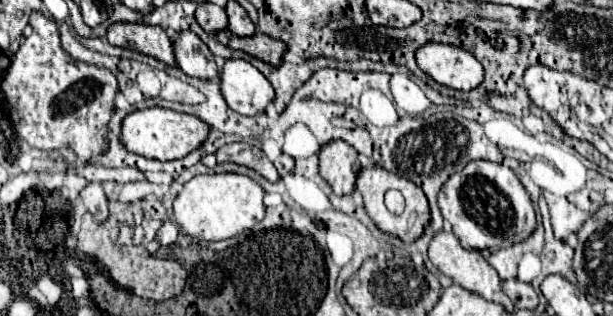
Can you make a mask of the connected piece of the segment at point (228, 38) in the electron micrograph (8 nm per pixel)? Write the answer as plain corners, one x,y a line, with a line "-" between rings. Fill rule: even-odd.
222,29
216,33
216,37
222,45
230,49
240,49
270,65
278,65
282,59
282,53
286,51
286,45
282,41
272,39
270,35
264,35
264,33
254,33
252,37
238,37
228,29

